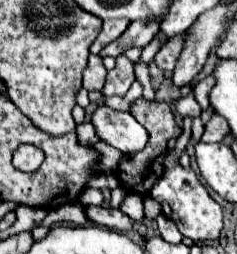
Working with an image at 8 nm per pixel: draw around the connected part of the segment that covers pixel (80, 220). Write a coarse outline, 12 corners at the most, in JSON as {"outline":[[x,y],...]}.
{"outline":[[67,203],[51,209],[39,223],[83,225],[87,221],[81,203]]}

